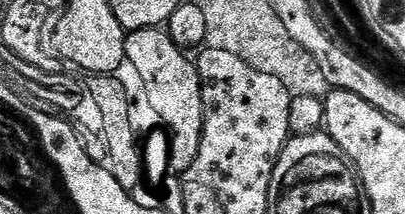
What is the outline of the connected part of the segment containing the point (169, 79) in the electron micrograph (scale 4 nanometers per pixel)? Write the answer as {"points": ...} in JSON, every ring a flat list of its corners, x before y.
{"points":[[151,27,145,29,130,30,126,34,125,38,125,58,128,66,132,69,132,72,141,71,140,75,143,75,147,87,149,87,149,97,151,97,151,103,155,107,157,113,161,113,161,117,165,117,167,121,161,121,163,129,167,135,165,143,161,145,161,151,163,151,163,161,165,161,165,169,168,172,168,176,181,176,184,174,192,163,195,161,195,156,198,155,199,143,202,137,202,123,205,121,205,108,202,103,202,85,199,79,196,64,188,57,169,37,168,32,159,27]]}

